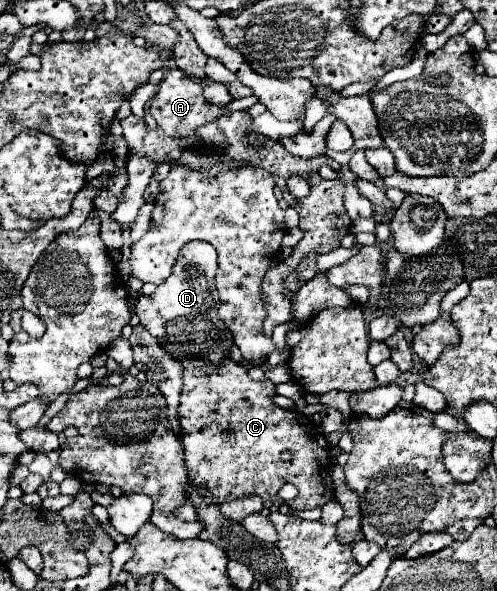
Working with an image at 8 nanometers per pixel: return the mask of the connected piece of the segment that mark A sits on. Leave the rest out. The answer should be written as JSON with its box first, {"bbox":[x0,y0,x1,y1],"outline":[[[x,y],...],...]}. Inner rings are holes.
{"bbox":[152,68,228,136],"outline":[[[174,68],[166,74],[166,78],[158,84],[158,96],[152,100],[152,116],[156,124],[168,134],[168,136],[188,136],[196,128],[216,120],[222,112],[226,112],[228,106],[214,106],[204,100],[202,86],[198,82],[192,82],[182,70]]]}

